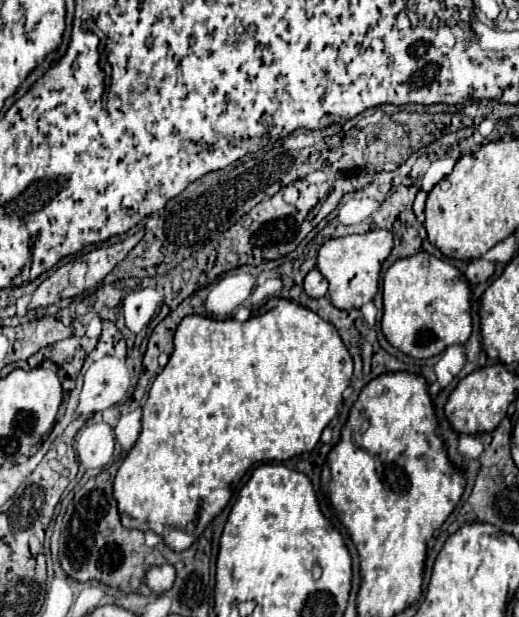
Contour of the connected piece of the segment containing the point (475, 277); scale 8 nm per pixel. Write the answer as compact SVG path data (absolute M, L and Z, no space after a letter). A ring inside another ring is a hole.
M477 258L477 260L471 260L469 266L465 268L465 278L469 284L479 284L479 282L485 282L495 270L495 264L485 260L485 258Z

